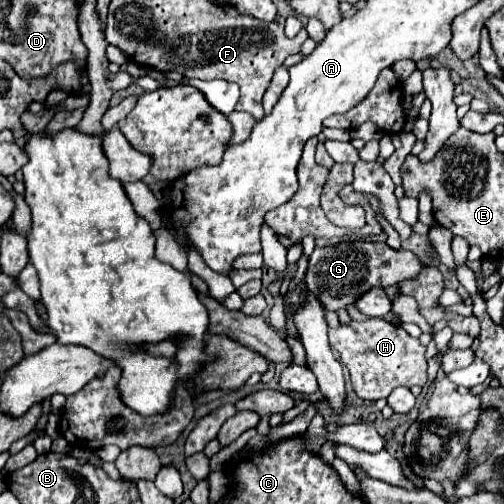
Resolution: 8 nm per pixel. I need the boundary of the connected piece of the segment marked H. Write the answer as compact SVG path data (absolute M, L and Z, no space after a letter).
M379 317L351 321L347 325L339 325L337 329L329 329L329 343L339 353L343 365L349 369L353 389L361 399L387 399L389 393L399 385L423 387L427 383L427 347L421 345L419 339L411 337L401 325L387 323Z

